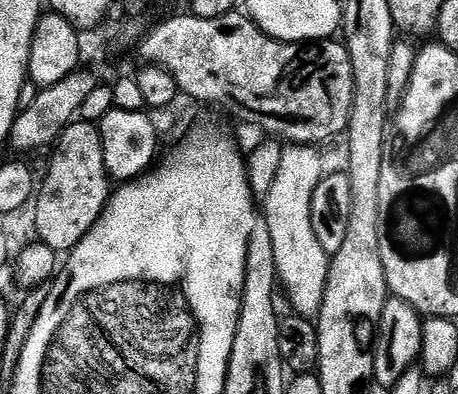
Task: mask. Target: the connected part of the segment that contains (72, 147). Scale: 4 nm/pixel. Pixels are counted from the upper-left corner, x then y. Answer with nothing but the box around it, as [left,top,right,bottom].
[34,120,110,252]

